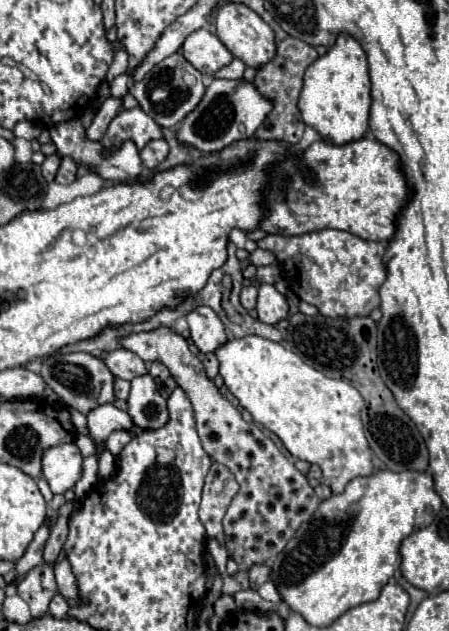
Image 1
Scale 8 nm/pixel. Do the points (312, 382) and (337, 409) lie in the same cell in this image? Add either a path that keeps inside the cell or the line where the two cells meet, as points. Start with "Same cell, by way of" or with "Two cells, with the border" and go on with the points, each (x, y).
Same cell, by way of (309, 387)

